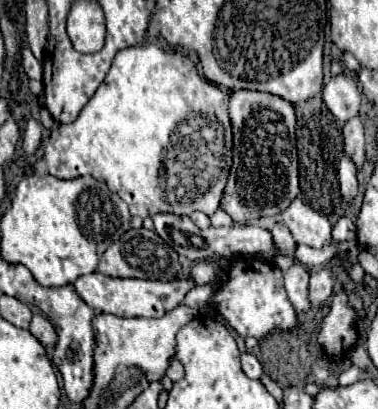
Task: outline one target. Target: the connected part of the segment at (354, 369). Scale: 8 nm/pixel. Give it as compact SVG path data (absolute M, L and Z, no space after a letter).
M351 365L349 369L345 369L345 371L339 375L339 385L341 385L341 387L347 387L347 385L359 381L359 377L361 377L361 369L359 369L357 365Z

